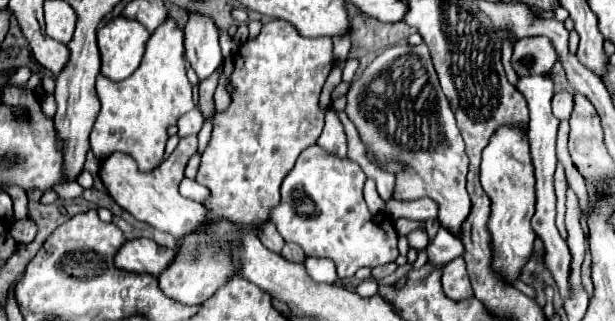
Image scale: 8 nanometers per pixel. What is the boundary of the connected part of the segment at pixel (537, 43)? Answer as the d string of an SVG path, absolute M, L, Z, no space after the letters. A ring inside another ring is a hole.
M530 36L522 38L514 44L512 66L518 76L532 74L548 74L556 64L558 54L546 36Z

